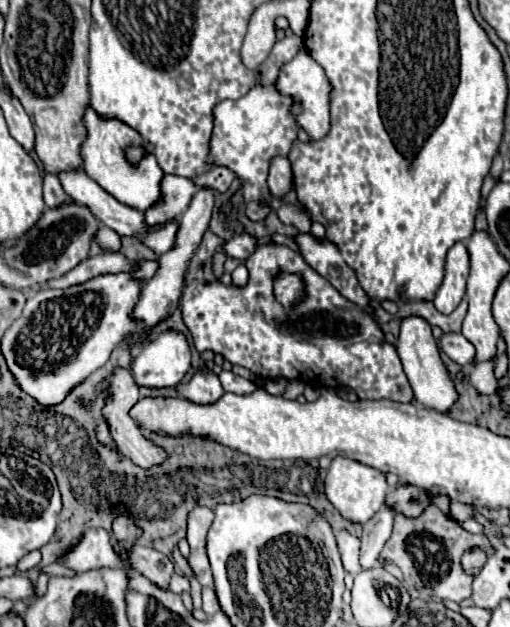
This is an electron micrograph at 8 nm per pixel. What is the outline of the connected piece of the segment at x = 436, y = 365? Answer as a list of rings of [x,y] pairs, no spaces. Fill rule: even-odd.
[[[420,317],[404,319],[402,327],[400,327],[400,337],[398,337],[396,349],[398,349],[398,355],[402,359],[404,373],[410,381],[412,391],[414,391],[414,399],[426,409],[448,413],[454,407],[454,403],[458,401],[458,391],[454,387],[454,381],[452,381],[444,361],[440,359],[440,349],[432,337],[430,325]]]

